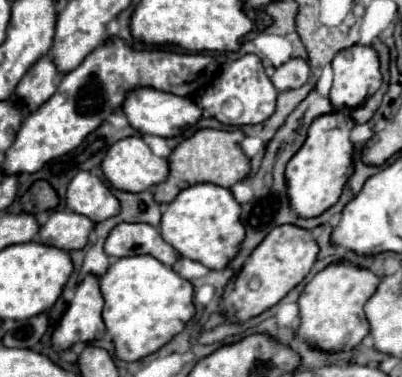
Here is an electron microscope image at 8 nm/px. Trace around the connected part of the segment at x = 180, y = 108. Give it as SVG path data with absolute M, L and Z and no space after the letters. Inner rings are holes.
M139 87L139 89L129 89L123 99L123 113L129 119L129 125L137 129L139 133L147 135L157 135L157 137L177 137L185 127L191 127L199 121L201 109L197 107L195 101L187 97L179 97L173 93L157 91L153 87Z

